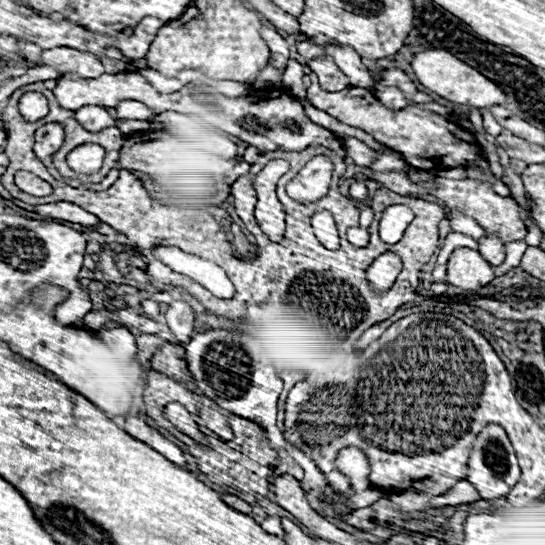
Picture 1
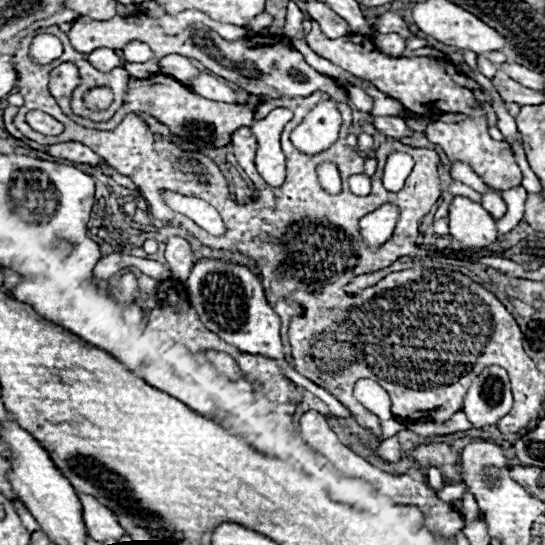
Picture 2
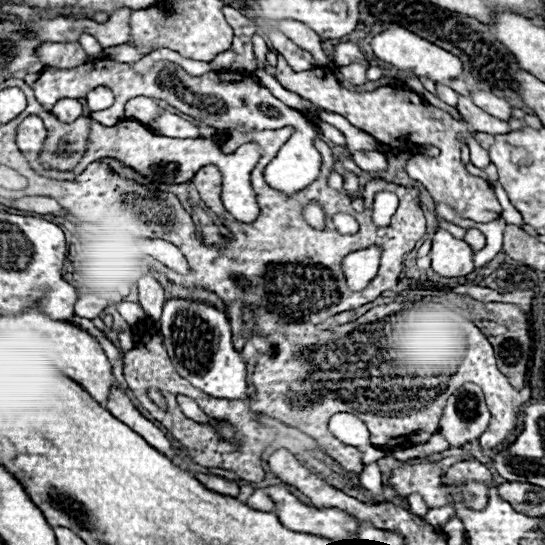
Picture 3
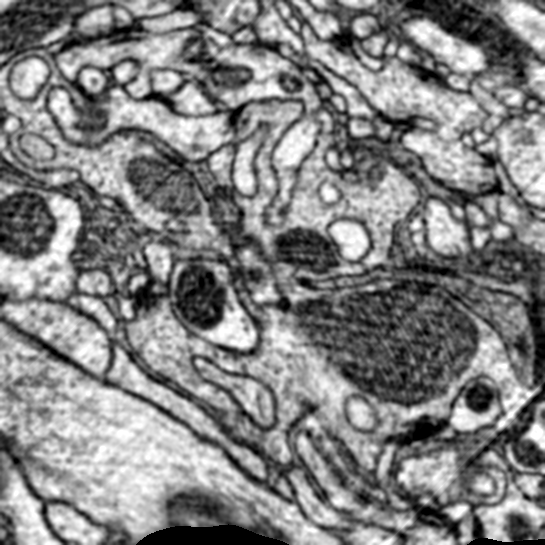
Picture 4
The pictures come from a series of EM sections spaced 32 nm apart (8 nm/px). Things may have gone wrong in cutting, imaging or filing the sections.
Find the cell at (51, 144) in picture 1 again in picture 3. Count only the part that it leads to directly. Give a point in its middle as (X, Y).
(27, 134)

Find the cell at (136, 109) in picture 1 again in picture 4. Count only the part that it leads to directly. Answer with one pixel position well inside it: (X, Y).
(126, 72)

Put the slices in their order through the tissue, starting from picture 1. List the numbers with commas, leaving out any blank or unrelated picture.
1, 2, 3, 4

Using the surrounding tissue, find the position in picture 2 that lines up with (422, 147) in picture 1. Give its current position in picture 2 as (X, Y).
(421, 92)

